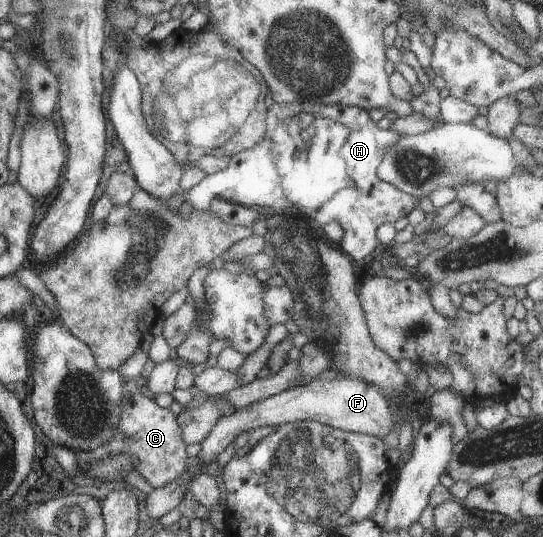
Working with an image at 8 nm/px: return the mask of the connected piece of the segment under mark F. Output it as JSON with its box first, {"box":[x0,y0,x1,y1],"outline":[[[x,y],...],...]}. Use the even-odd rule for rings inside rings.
{"box":[196,378,399,471],"outline":[[[316,378],[301,386],[292,386],[284,391],[278,390],[274,395],[221,415],[208,435],[199,443],[200,451],[196,458],[203,471],[206,465],[214,461],[238,434],[263,425],[277,427],[298,420],[312,420],[345,432],[386,437],[390,431],[397,430],[399,427],[399,425],[394,425],[391,419],[388,401],[382,397],[382,393],[375,385],[362,381],[362,379],[324,380]]]}

